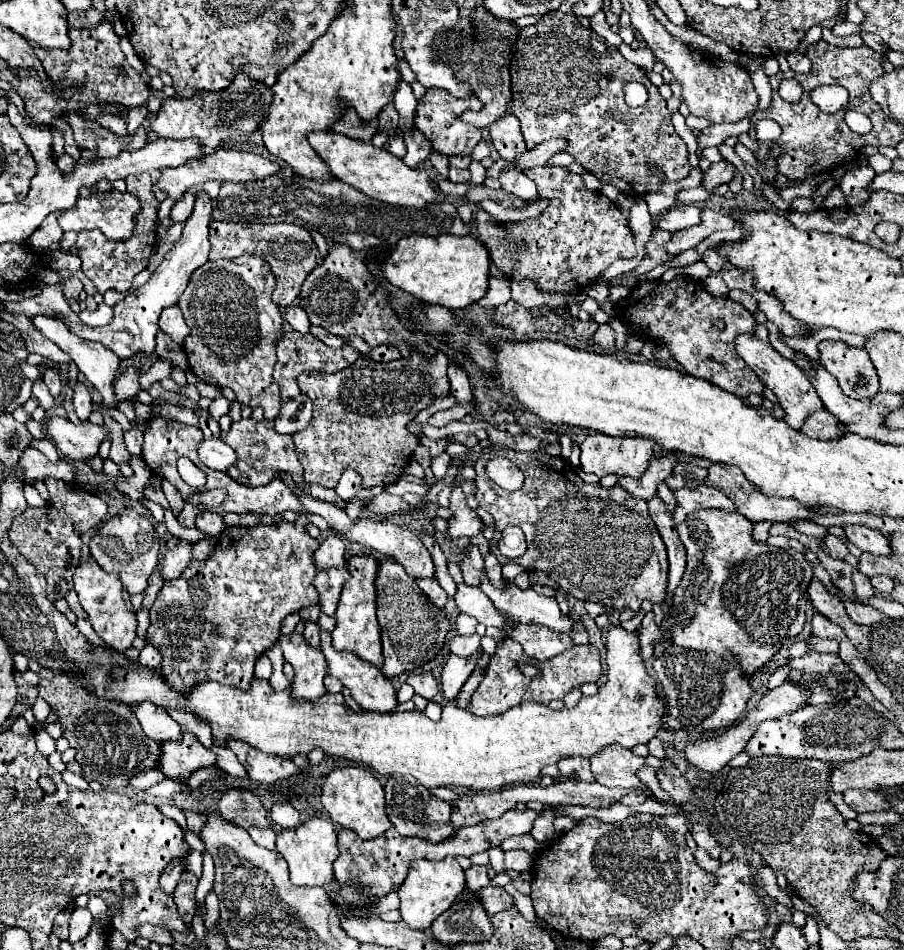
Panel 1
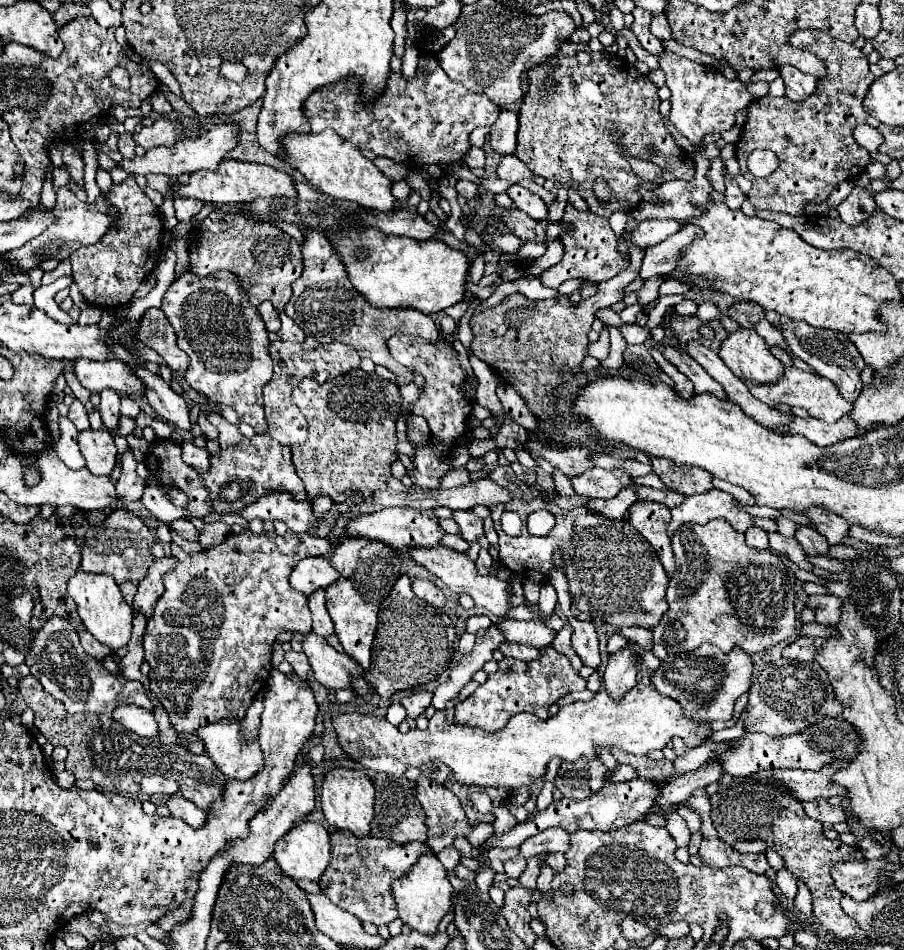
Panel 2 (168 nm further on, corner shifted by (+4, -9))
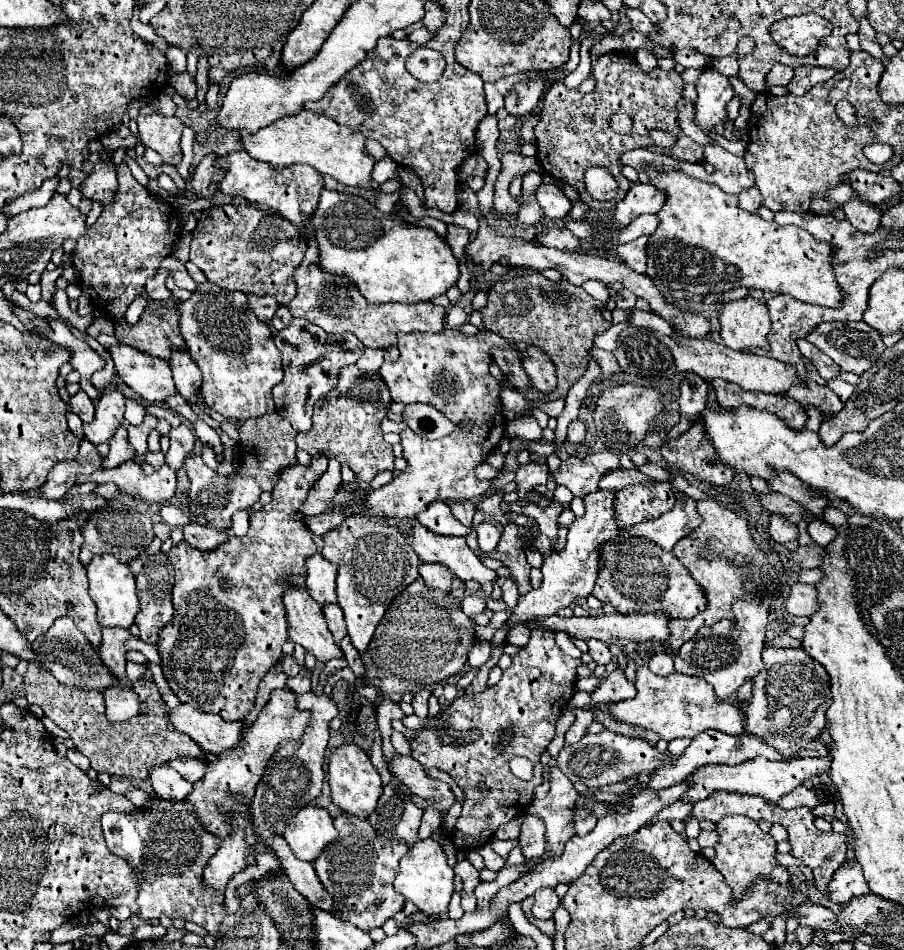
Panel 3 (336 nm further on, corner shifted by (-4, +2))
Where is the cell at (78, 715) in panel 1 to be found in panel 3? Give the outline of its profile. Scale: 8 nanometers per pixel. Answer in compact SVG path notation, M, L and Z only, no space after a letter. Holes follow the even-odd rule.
M30 663L28 671L24 675L24 689L28 703L36 703L42 707L44 715L52 719L60 729L64 729L70 739L74 741L76 749L90 759L92 769L106 771L108 775L124 777L124 779L148 779L148 767L168 763L176 757L204 757L206 753L190 741L184 733L176 731L168 717L166 709L162 705L162 697L152 683L152 697L154 701L154 713L152 715L138 715L124 723L110 723L104 715L104 699L102 693L96 691L84 691L84 689L68 689L60 685L52 673L44 673L40 665Z

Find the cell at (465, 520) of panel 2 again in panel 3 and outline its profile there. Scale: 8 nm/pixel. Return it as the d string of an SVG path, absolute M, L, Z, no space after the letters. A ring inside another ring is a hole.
M494 493L494 495L484 497L484 501L478 505L478 509L482 509L484 515L488 519L494 519L496 523L510 523L510 519L506 519L504 513L502 513L500 503L502 503L502 495L500 493Z

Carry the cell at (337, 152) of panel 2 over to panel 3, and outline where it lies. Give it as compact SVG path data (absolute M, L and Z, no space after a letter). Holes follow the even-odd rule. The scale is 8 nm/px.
M302 109L300 113L284 117L256 131L254 135L244 131L238 131L238 135L246 153L250 153L258 161L278 167L306 163L318 169L322 175L330 175L344 185L364 185L364 187L376 185L370 177L372 165L376 161L364 153L364 135L358 131L350 131L344 125L338 125L324 113L312 113L308 109Z

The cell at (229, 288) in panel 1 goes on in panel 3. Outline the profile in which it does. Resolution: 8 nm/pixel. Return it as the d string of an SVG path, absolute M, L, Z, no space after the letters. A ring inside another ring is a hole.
M202 283L198 285L198 289L190 295L188 301L178 305L180 309L180 331L182 337L188 345L188 351L192 355L192 359L196 361L196 365L200 367L202 375L204 375L204 383L202 383L202 395L204 401L210 409L218 411L220 415L224 415L226 419L236 417L236 419L250 419L250 417L260 417L268 411L274 409L274 401L272 401L272 387L278 385L284 377L284 369L282 369L282 357L280 351L276 349L274 341L272 341L272 333L270 327L262 321L258 321L246 305L246 295L244 293L230 293L224 289L214 287L212 283Z

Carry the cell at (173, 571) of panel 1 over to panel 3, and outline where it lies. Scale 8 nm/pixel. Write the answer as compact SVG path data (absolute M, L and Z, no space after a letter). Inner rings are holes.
M156 553L150 555L142 567L142 571L136 577L136 593L140 597L140 613L136 615L136 625L140 629L140 639L144 643L156 645L158 641L158 633L162 625L168 625L168 621L172 619L172 585L174 585L174 569L170 563L170 557L166 553Z

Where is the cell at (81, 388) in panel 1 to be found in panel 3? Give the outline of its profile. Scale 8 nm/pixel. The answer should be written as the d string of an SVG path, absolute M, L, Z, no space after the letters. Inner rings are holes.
M78 391L74 397L70 397L70 409L72 409L84 423L94 421L94 405L92 405L90 397L88 397L84 391Z

